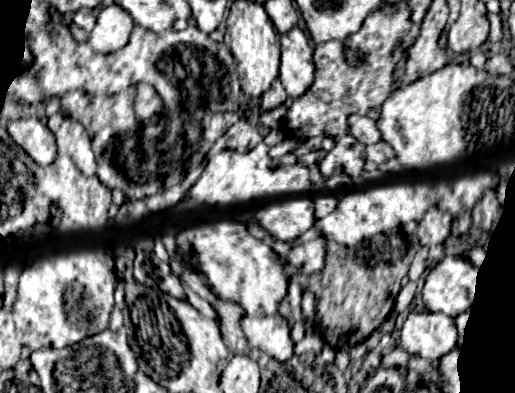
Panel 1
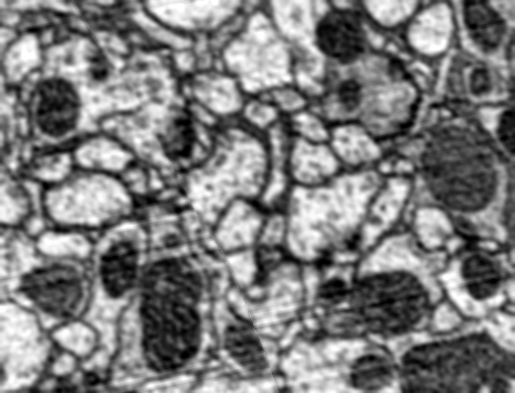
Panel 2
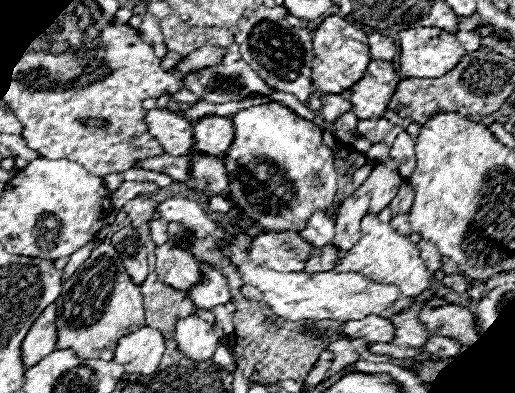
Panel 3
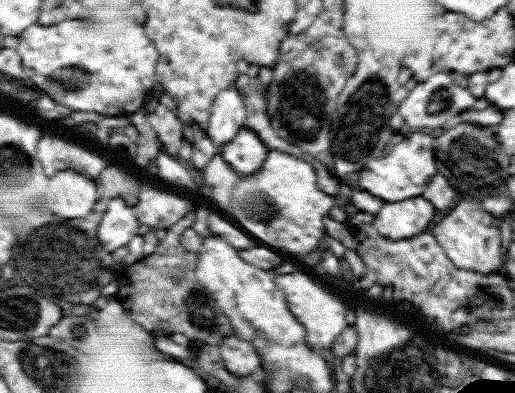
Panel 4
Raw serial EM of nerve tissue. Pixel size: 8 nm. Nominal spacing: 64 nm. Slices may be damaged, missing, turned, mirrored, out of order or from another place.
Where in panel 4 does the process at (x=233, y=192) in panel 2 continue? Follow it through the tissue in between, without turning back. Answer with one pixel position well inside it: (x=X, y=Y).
(x=278, y=209)

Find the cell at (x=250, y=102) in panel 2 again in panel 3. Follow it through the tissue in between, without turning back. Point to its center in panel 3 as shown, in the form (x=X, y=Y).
(x=320, y=231)

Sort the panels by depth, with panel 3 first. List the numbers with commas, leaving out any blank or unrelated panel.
3, 4, 1, 2

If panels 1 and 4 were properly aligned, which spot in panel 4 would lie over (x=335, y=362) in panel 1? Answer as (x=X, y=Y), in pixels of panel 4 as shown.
(x=108, y=288)

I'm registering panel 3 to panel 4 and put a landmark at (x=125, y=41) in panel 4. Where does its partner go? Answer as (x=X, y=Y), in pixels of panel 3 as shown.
(x=47, y=174)

